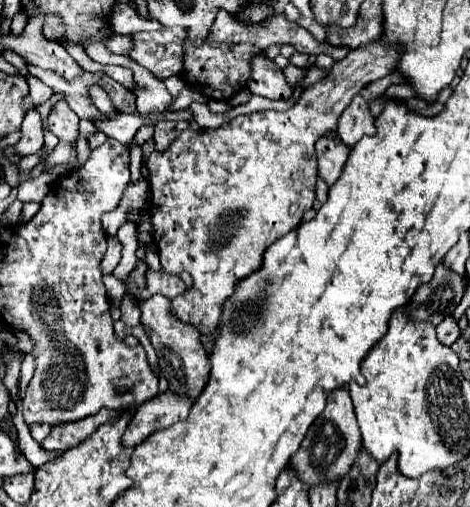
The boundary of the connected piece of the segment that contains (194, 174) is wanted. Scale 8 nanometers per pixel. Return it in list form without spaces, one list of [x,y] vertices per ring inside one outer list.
[[[377,40],[377,42],[371,42],[367,46],[363,46],[361,50],[351,50],[343,60],[335,62],[333,70],[317,84],[311,84],[303,90],[303,94],[299,96],[299,102],[289,108],[287,112],[275,112],[275,110],[265,110],[265,112],[253,112],[253,114],[247,114],[247,116],[237,116],[229,122],[225,122],[223,126],[219,128],[209,128],[209,130],[191,130],[187,128],[185,132],[181,132],[173,142],[171,146],[165,150],[165,152],[153,152],[149,158],[147,158],[147,168],[149,168],[149,186],[151,186],[151,202],[149,202],[149,216],[151,216],[151,224],[153,224],[153,242],[155,242],[155,248],[157,248],[157,254],[159,254],[159,260],[161,260],[161,268],[169,274],[181,274],[183,270],[191,274],[193,278],[193,284],[191,288],[187,288],[183,294],[179,294],[177,298],[171,300],[171,314],[185,322],[185,324],[191,324],[195,326],[203,336],[209,336],[217,330],[219,326],[219,320],[221,320],[221,310],[223,310],[223,302],[233,294],[233,286],[235,282],[239,282],[241,278],[253,274],[253,270],[259,270],[261,268],[261,258],[263,258],[263,252],[279,238],[283,238],[287,232],[291,232],[295,226],[301,224],[303,220],[303,214],[313,206],[315,202],[315,180],[317,180],[317,154],[315,154],[315,142],[317,138],[321,138],[325,132],[331,132],[335,130],[337,126],[337,120],[341,116],[341,112],[345,110],[345,106],[349,104],[349,100],[361,92],[361,88],[365,88],[369,82],[373,80],[379,80],[387,74],[393,72],[393,68],[397,66],[397,50],[389,44],[385,44],[383,40]]]

